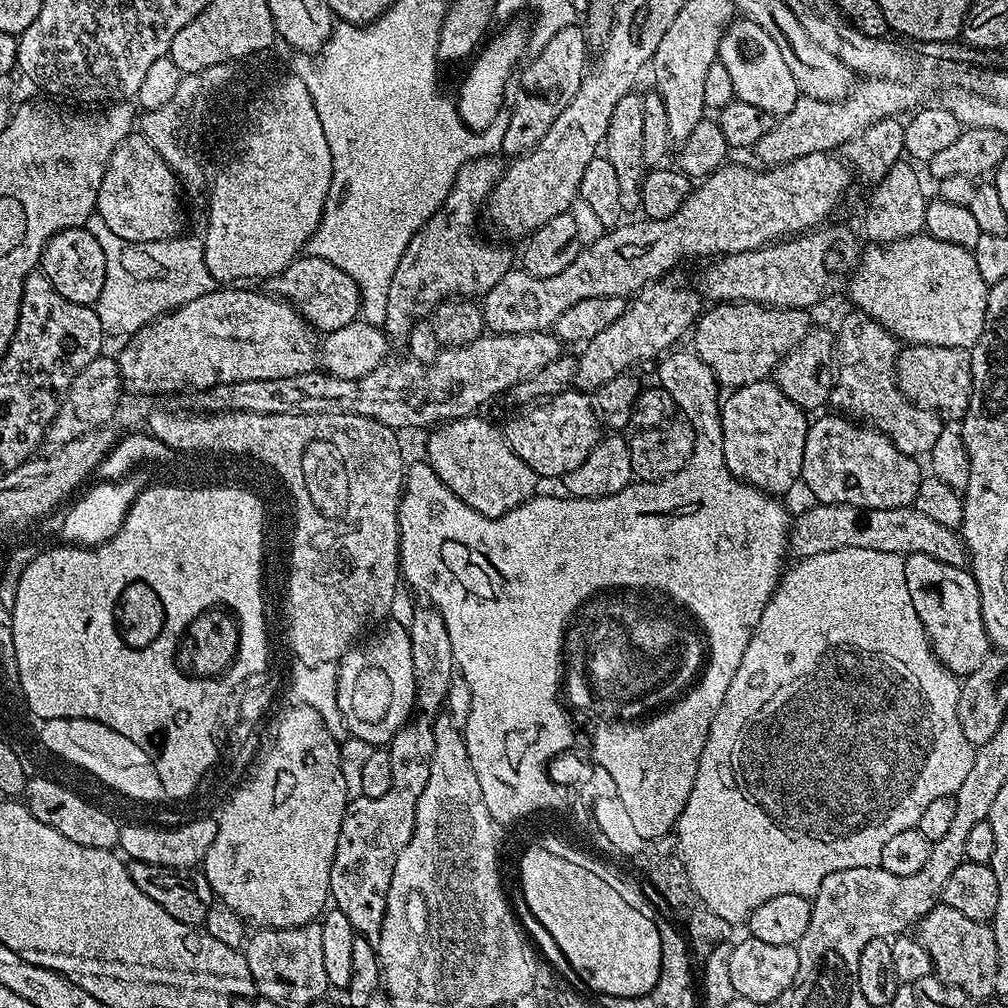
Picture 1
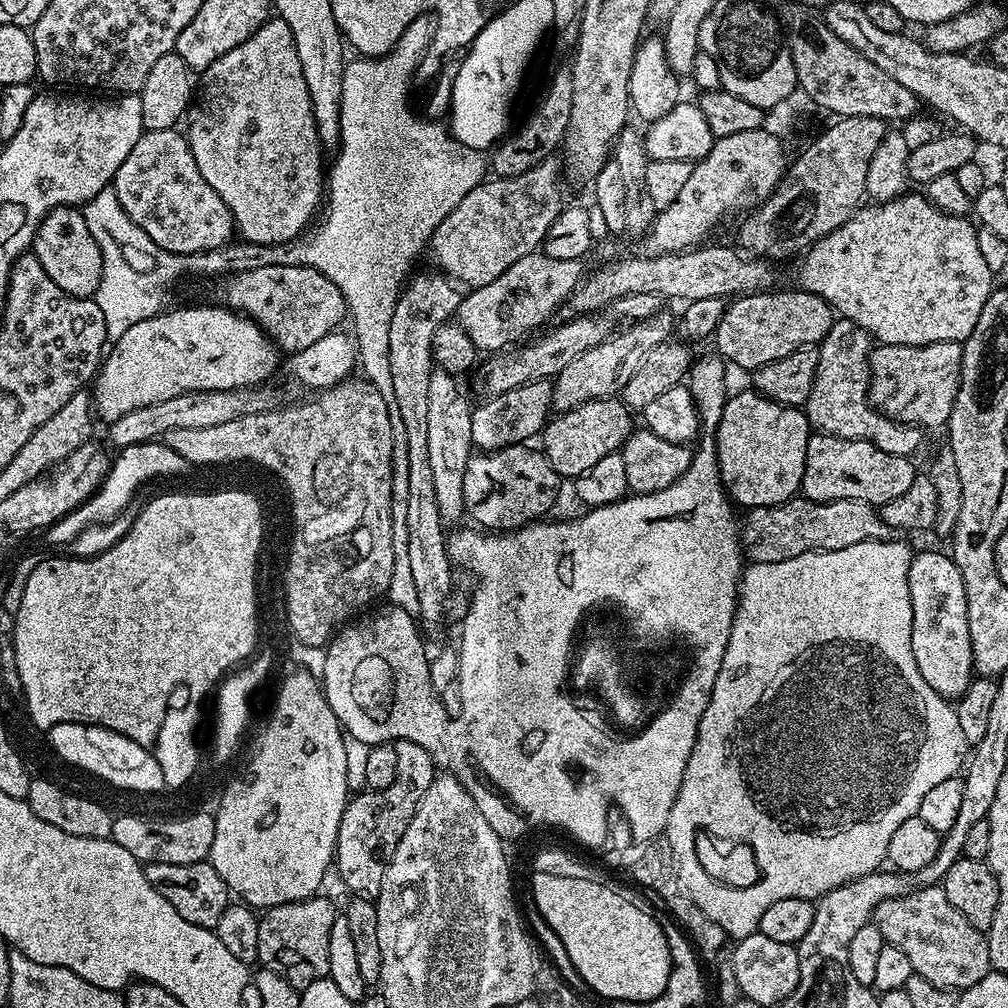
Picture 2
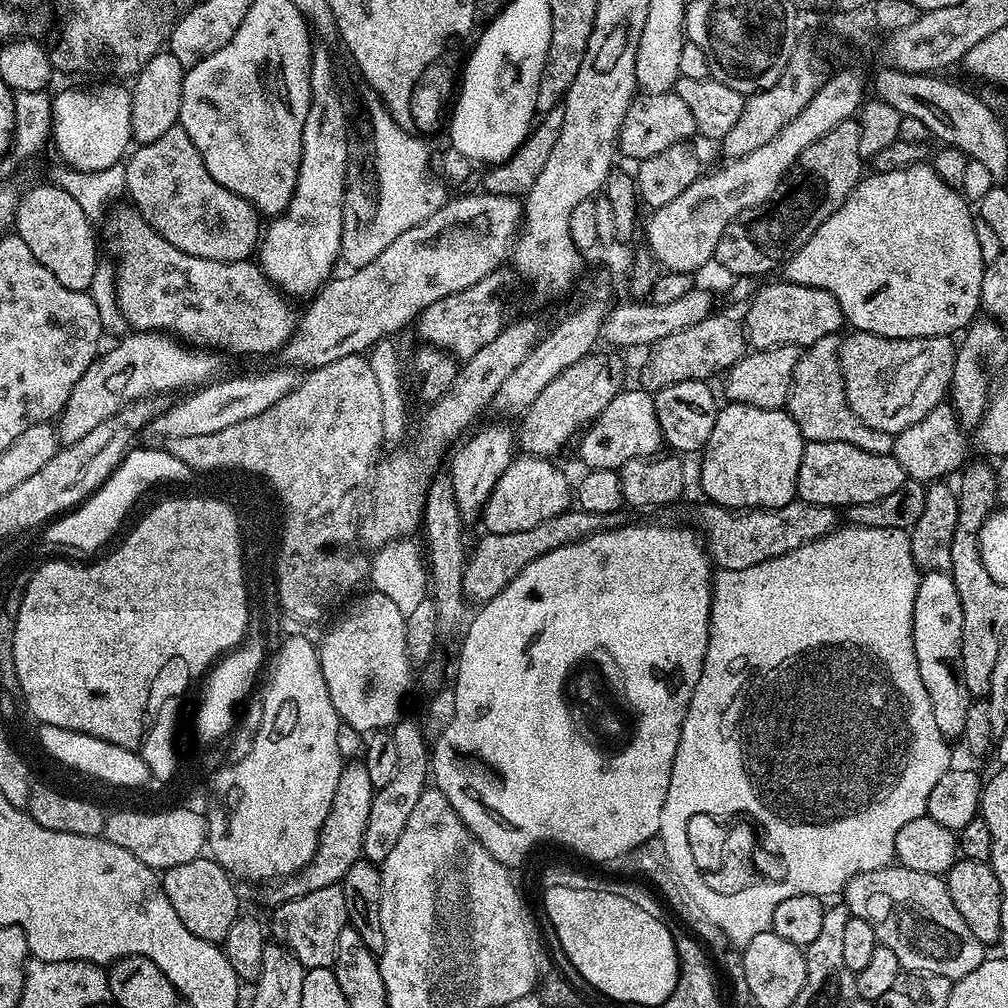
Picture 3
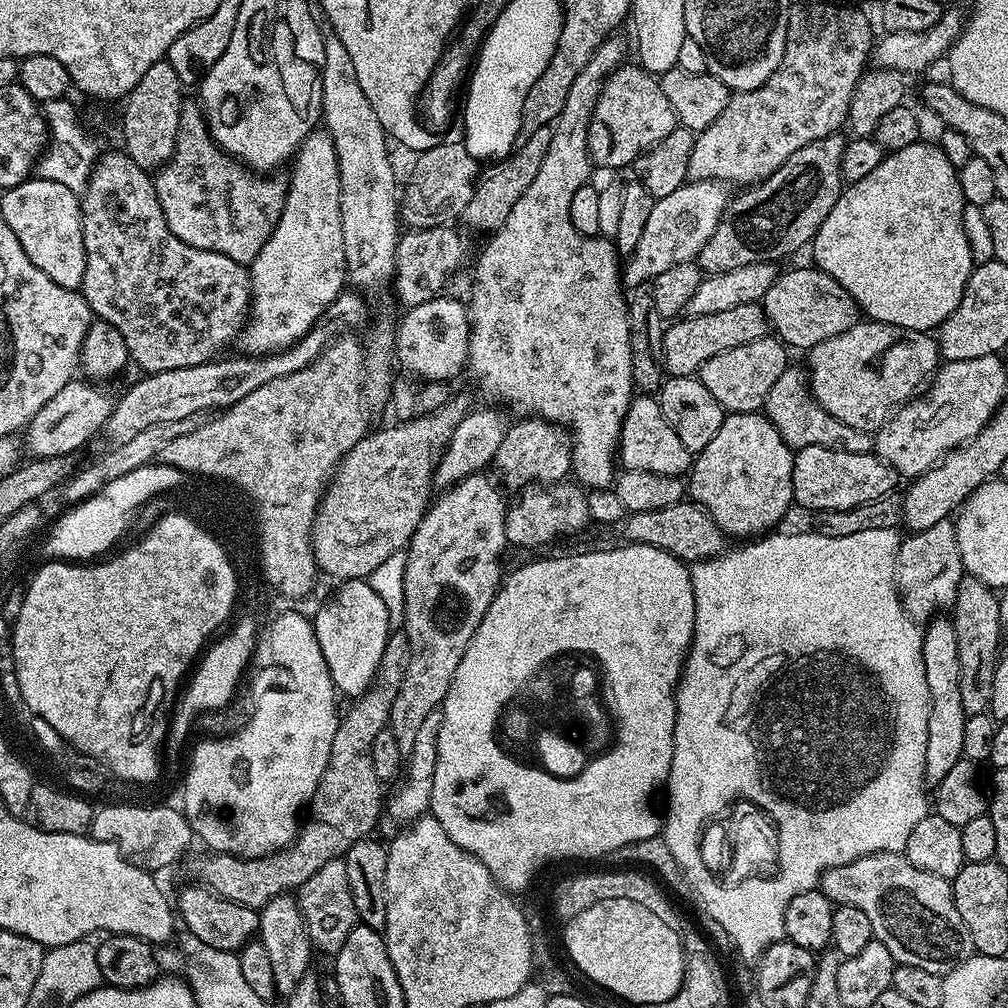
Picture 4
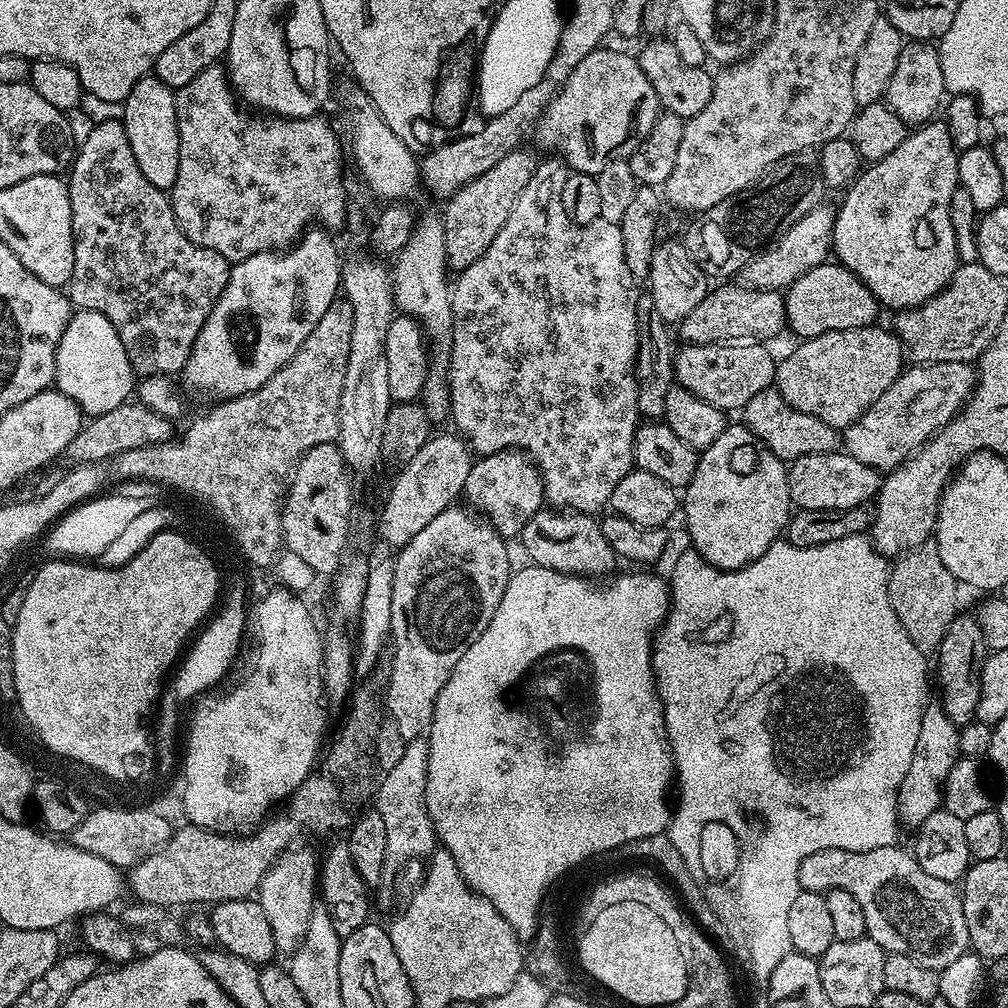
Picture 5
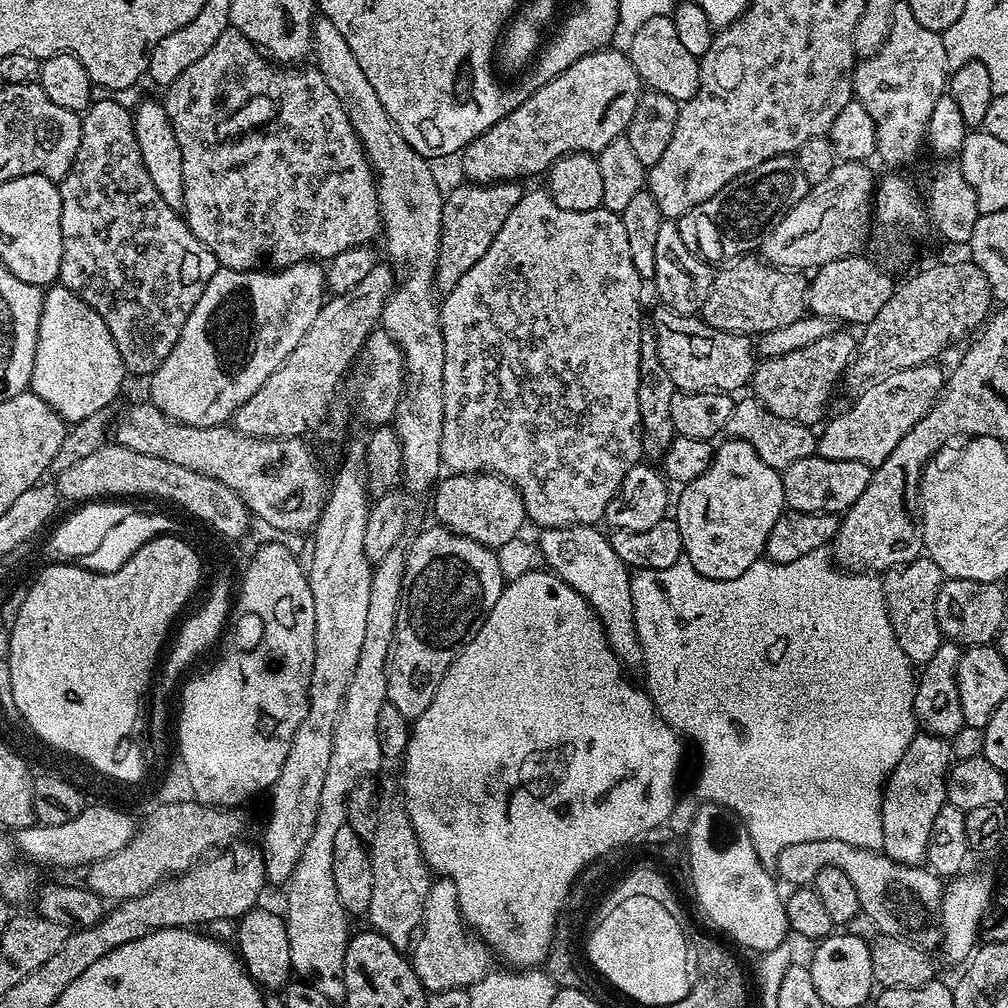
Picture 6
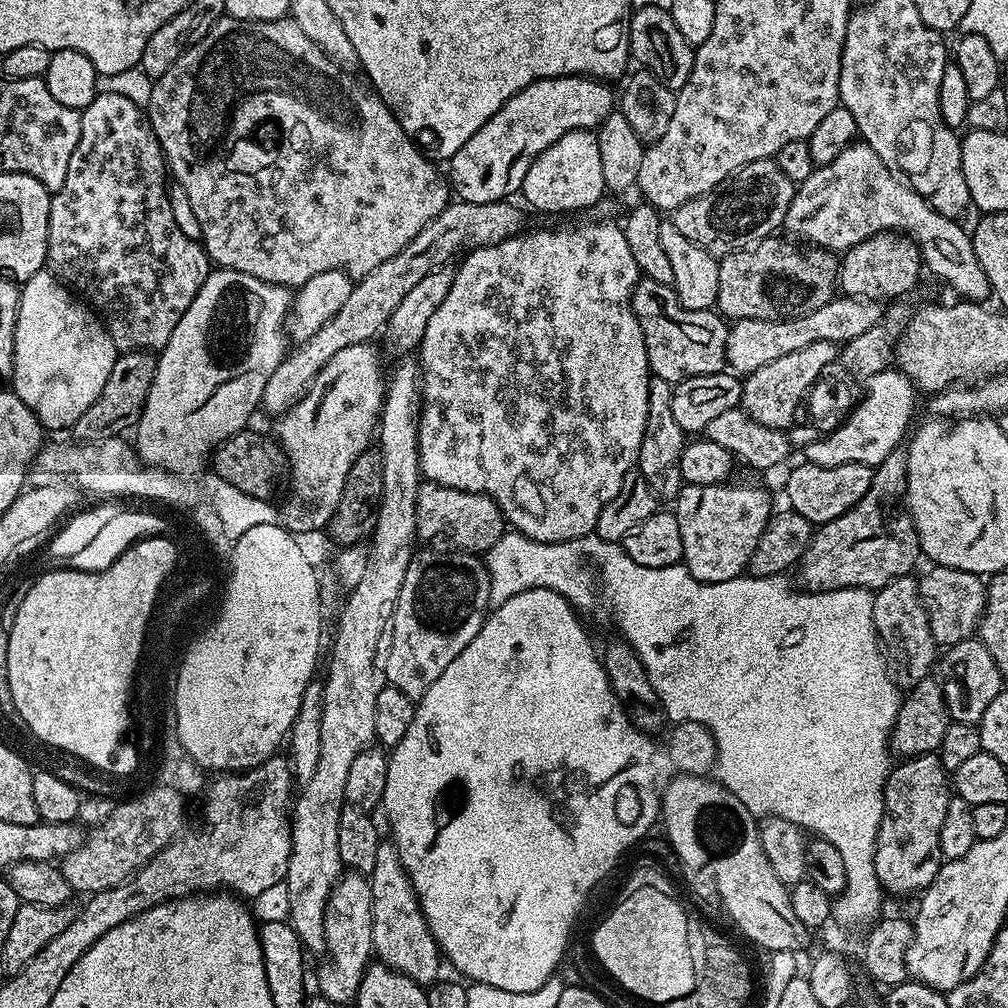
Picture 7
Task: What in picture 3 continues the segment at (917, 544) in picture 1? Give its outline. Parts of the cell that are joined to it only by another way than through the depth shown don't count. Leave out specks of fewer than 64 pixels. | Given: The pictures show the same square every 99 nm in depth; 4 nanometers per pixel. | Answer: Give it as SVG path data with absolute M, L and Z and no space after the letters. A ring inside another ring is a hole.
M799 498L781 508L747 510L723 508L721 504L704 502L696 512L695 527L702 537L709 561L719 571L725 572L746 570L750 566L758 566L758 562L773 560L782 554L790 554L790 550L798 550L798 546L821 540L837 527L836 516L838 512L835 508L808 504Z

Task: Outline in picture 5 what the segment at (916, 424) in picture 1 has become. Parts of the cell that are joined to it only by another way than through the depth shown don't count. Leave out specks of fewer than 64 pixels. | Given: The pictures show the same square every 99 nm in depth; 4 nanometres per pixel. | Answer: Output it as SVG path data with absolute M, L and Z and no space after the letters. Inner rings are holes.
M775 387L762 390L746 402L742 410L742 423L750 429L779 460L791 462L819 452L835 452L838 448L837 429L826 426L814 414L802 414L802 410L794 410L786 398L776 391Z

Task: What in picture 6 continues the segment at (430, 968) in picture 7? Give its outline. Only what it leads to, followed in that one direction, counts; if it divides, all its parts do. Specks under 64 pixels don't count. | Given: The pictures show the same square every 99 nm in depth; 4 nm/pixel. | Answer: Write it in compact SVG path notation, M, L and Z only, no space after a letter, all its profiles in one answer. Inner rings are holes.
M392 784L382 788L376 813L378 827L370 841L374 890L370 890L370 906L366 920L372 923L369 924L371 931L382 934L393 946L404 950L413 943L424 923L424 907L433 877L427 862L424 861L408 811L404 809L403 799L398 795L397 785L396 788Z

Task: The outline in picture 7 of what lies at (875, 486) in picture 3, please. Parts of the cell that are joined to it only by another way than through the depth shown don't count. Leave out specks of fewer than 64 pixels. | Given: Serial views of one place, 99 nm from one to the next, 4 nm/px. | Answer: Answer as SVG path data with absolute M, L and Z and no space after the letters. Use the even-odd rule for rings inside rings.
M800 462L788 472L784 480L784 492L788 495L787 507L802 514L814 526L819 526L846 514L859 502L862 494L870 490L873 469L867 464L843 464L842 466L818 466Z

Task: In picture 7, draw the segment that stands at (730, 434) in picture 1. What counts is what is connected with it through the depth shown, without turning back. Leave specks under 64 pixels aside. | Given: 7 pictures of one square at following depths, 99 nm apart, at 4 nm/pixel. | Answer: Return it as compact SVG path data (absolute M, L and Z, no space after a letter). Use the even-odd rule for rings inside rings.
M732 483L685 484L674 501L678 530L682 530L682 563L702 582L726 582L741 575L774 511L766 489Z

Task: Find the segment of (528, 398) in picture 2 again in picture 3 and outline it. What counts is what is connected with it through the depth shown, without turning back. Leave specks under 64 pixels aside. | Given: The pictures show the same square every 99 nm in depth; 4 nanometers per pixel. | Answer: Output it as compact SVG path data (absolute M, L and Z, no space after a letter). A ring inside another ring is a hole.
M488 424L485 428L479 428L477 427L459 445L461 448L457 450L456 457L452 460L452 472L450 471L454 498L464 518L479 517L483 513L484 504L490 498L498 478L502 478L504 471L512 465L514 449L518 444L518 436L513 425L511 428L508 424Z

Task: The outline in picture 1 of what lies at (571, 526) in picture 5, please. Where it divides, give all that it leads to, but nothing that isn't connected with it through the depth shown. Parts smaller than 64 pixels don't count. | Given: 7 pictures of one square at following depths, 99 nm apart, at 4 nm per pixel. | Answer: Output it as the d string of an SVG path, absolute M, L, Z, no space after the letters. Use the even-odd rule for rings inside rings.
M480 414L464 416L460 420L449 420L433 427L427 433L429 436L426 463L434 470L436 477L455 496L462 498L462 502L466 502L466 506L470 506L478 514L497 520L502 514L514 510L520 504L525 504L527 500L531 500L533 496L537 495L538 477L534 470L530 470L530 466L526 466L526 462L522 462L522 458L518 458L518 454L514 454L505 433L501 429L499 432L490 421L483 420L482 417L483 415Z

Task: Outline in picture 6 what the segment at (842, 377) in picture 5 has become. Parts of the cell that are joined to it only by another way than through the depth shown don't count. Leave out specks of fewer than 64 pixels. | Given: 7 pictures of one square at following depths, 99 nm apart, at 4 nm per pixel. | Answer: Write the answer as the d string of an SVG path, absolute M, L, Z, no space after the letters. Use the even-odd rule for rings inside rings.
M832 332L829 336L817 335L802 348L791 348L789 352L772 354L769 360L761 359L757 363L750 381L751 391L757 400L761 400L769 410L778 414L778 418L809 426L816 426L816 423L819 425L825 419L824 411L828 408L828 399L831 398L840 375L853 363L857 343L855 335Z

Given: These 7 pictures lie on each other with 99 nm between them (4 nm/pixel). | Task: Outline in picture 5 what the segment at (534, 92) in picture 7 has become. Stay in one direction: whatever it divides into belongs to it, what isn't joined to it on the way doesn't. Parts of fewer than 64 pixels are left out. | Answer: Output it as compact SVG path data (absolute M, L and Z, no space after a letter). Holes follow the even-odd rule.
M608 47L596 48L586 54L586 58L578 62L578 66L574 66L572 73L553 94L552 101L536 119L534 127L537 149L545 148L548 151L545 153L558 154L559 159L563 160L572 172L585 172L595 177L607 163L632 153L650 134L662 111L658 94L654 94L654 86L650 86L646 74L642 74L639 59L633 53L631 56L628 52L619 52L616 48Z

